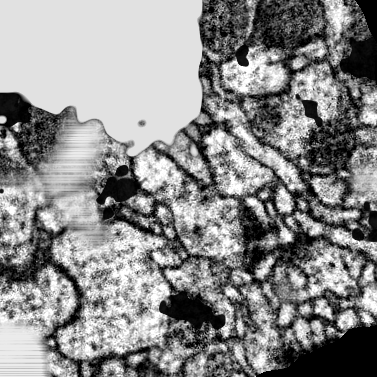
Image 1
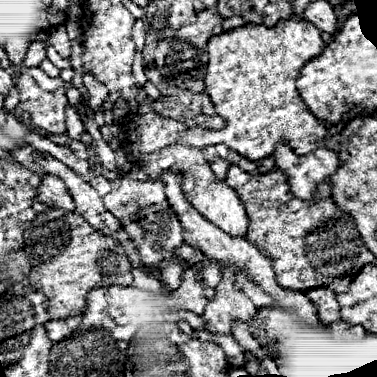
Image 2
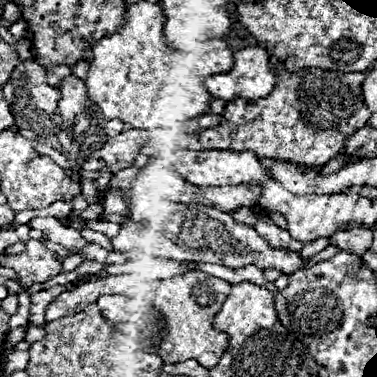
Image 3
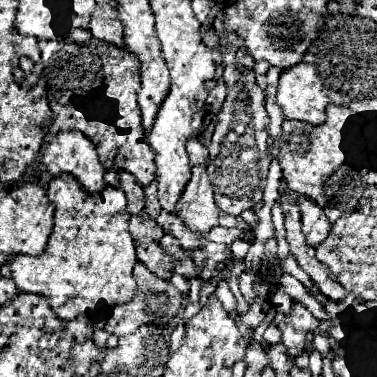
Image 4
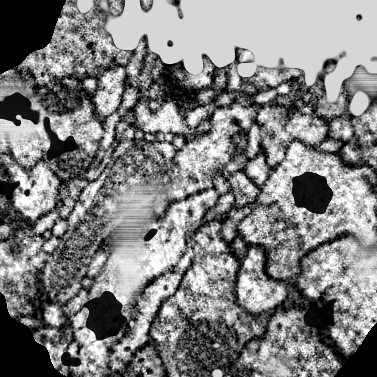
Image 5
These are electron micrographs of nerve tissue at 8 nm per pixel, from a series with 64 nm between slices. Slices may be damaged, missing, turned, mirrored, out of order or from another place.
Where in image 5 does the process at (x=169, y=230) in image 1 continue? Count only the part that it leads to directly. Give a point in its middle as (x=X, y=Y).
(x=218, y=210)

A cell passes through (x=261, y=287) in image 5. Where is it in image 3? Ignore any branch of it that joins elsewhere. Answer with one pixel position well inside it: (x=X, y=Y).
(x=249, y=77)

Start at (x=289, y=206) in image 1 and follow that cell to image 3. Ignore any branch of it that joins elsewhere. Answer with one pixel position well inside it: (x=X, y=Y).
(x=178, y=232)

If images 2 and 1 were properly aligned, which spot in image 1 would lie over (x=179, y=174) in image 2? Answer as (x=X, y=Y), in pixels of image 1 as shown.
(x=198, y=203)

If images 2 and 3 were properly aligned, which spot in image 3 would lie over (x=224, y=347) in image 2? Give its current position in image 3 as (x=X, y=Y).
(x=337, y=248)

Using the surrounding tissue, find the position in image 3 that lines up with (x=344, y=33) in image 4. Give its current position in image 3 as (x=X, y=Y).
(x=299, y=371)

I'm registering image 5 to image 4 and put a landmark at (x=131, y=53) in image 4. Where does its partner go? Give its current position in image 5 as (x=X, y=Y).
(x=149, y=330)

